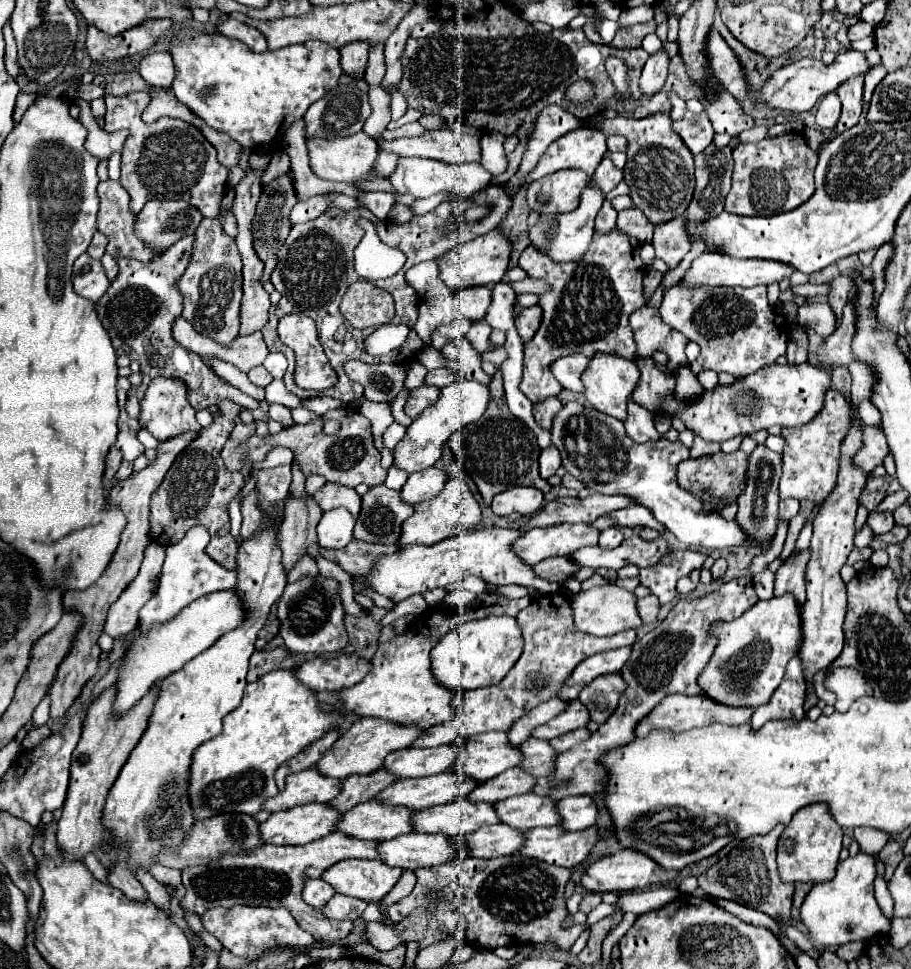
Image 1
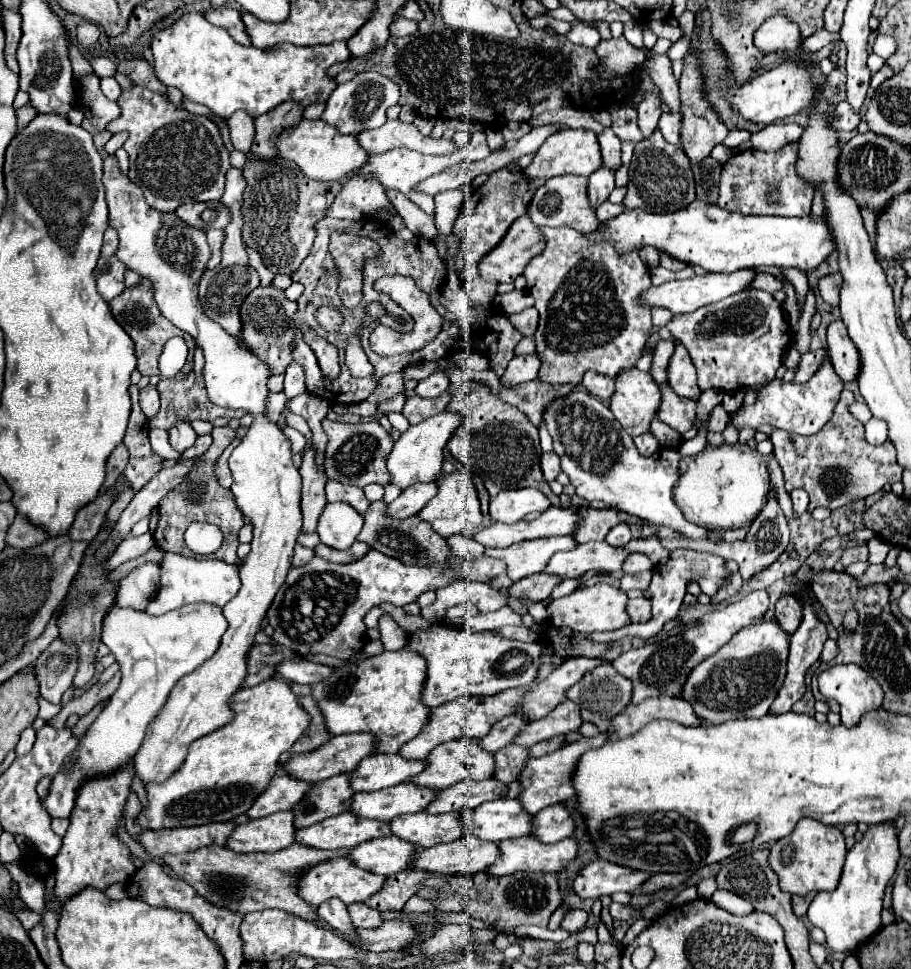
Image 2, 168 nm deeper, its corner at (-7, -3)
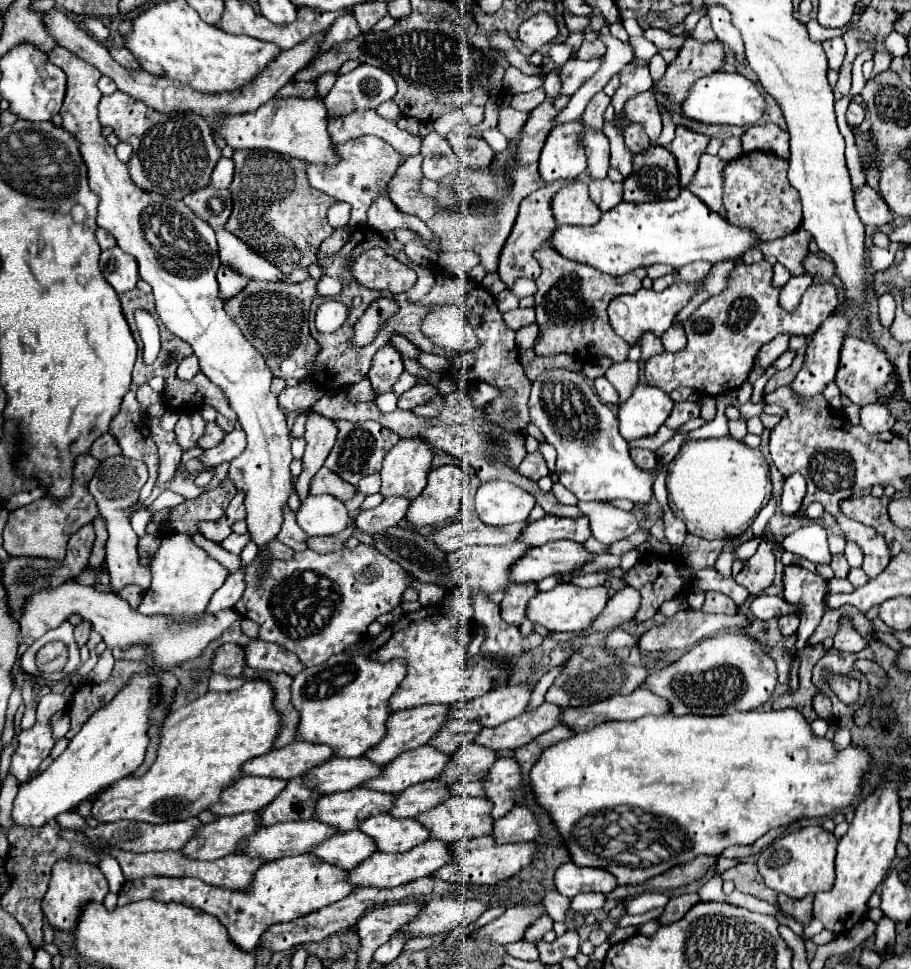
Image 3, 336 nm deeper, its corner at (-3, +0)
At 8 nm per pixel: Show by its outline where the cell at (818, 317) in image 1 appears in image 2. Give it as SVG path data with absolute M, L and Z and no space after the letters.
M833 321L827 329L827 343L829 343L829 357L831 363L843 383L855 381L861 371L861 357L847 335L847 327L843 321Z

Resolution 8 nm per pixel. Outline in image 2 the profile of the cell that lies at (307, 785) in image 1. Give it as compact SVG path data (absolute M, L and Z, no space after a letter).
M275 775L267 789L255 799L255 803L247 809L247 817L267 817L277 811L289 811L295 803L301 801L305 791L309 791L309 783L293 779L289 775Z

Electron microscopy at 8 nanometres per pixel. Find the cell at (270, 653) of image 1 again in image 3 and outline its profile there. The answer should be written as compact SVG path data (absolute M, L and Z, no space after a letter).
M223 644L215 658L213 658L213 664L211 664L211 670L217 672L217 674L225 674L225 676L231 676L231 678L237 678L241 676L241 672L245 670L245 652L239 644Z

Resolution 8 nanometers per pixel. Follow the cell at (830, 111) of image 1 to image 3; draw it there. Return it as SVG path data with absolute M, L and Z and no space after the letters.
M851 102L849 108L847 108L847 124L853 126L853 128L857 128L863 122L863 118L865 118L863 108L857 102Z

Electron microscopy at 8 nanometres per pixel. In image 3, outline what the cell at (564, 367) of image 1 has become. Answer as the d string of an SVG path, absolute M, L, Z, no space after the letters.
M599 376L593 380L593 388L597 392L597 396L601 398L601 402L605 404L617 404L619 402L619 394L617 390L611 386L611 382L605 376Z

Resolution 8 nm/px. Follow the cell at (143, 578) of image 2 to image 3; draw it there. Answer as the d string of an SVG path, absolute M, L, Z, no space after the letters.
M113 456L105 462L99 464L93 480L89 482L89 492L93 494L99 514L107 520L107 530L109 530L109 540L105 544L107 556L105 556L105 570L111 578L111 588L113 592L121 592L125 586L135 584L143 590L147 590L151 584L151 572L149 566L141 564L139 552L137 552L137 534L133 532L129 524L129 510L139 498L139 490L147 482L147 468L143 462L125 458L125 456Z

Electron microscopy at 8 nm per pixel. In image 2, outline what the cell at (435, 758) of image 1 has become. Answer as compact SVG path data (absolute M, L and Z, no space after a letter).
M369 755L351 773L349 785L353 791L377 791L409 781L409 777L421 773L425 761L409 761L401 755Z

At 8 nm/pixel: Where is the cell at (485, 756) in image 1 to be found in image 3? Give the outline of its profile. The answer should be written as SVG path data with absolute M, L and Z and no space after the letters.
M421 746L417 750L403 752L393 764L387 764L379 778L369 780L365 786L381 792L403 792L405 788L439 778L447 764L451 762L451 754L445 754L433 746Z

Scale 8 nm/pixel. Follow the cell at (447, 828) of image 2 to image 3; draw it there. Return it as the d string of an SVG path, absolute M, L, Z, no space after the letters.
M377 814L361 822L359 826L377 844L379 852L407 852L431 838L429 828L425 828L415 818L393 818L389 814Z

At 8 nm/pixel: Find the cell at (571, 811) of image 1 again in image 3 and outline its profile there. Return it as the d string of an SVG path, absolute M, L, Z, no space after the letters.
M515 806L511 814L505 814L501 820L493 826L493 838L497 844L507 842L523 842L523 840L535 840L539 836L539 822L533 818L533 812L529 808Z

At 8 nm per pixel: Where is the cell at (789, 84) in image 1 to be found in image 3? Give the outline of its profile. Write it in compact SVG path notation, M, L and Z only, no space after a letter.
M715 72L711 76L705 76L693 84L689 90L687 100L683 102L683 114L707 122L707 124L735 124L735 126L751 126L767 110L767 100L761 90L759 82L753 82L745 78L743 74L729 74L729 72Z

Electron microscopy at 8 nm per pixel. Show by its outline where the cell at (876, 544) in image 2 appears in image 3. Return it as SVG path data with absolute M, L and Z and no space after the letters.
M847 542L844 555L849 562L849 566L861 566L863 564L863 552L853 542Z

